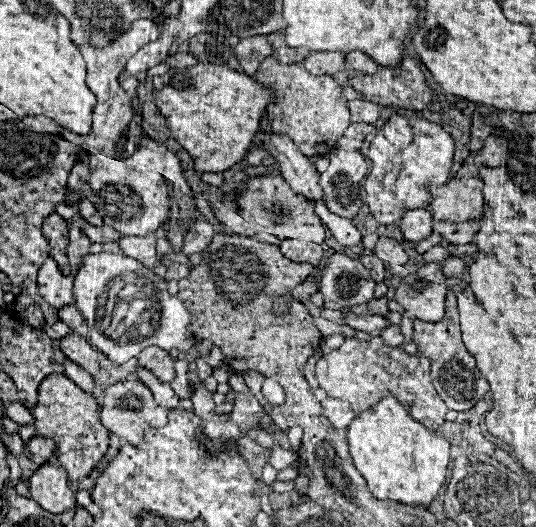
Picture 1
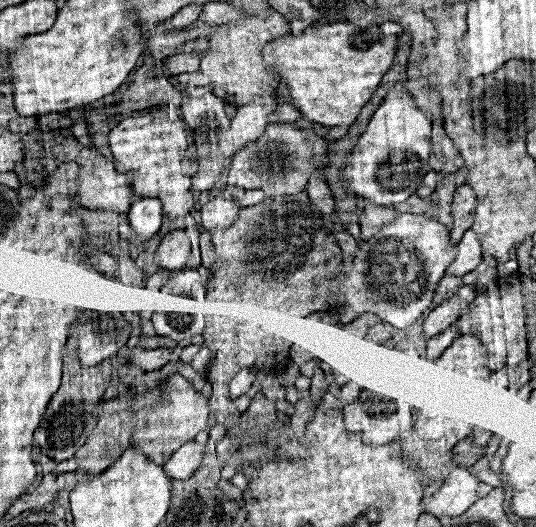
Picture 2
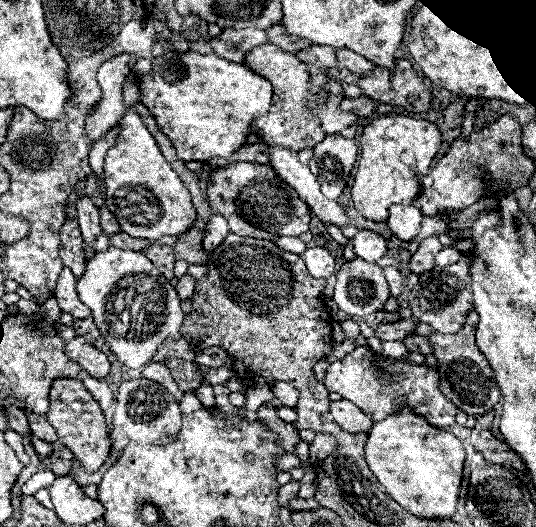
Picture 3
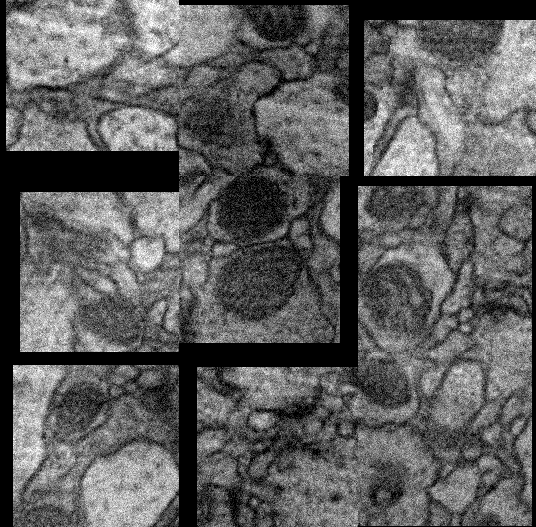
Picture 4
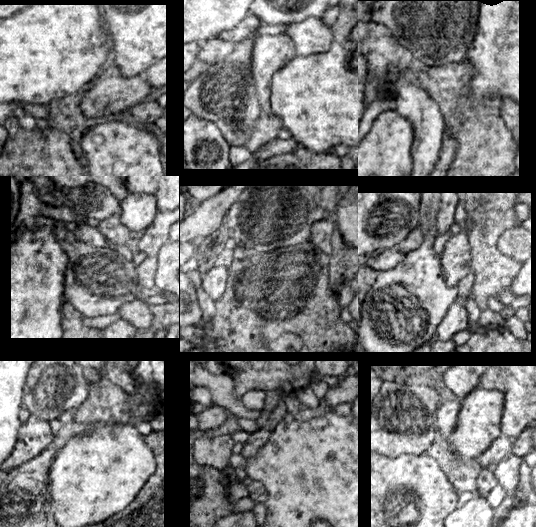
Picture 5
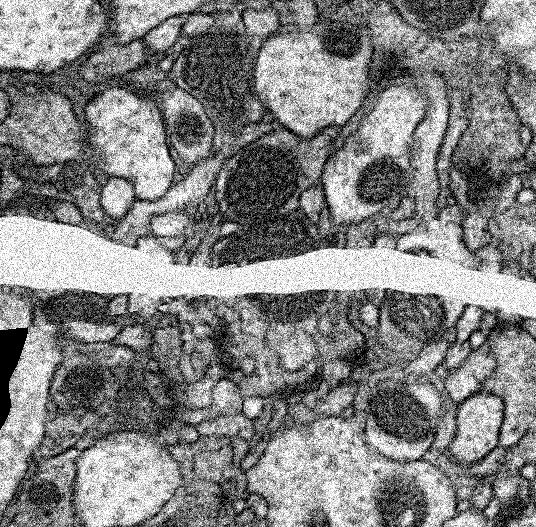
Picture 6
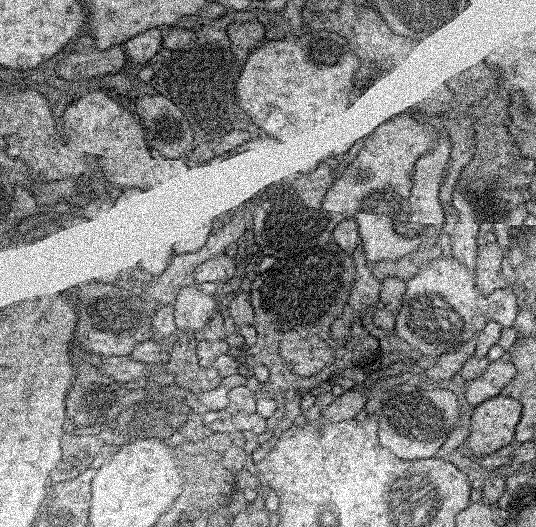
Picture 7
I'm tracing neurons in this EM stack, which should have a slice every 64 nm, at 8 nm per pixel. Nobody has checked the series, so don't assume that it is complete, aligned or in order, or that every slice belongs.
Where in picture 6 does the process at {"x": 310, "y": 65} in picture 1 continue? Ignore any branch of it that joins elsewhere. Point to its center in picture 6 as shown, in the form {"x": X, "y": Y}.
{"x": 198, "y": 24}

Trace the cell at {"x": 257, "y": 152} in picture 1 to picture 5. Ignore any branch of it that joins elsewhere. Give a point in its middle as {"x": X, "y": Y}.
{"x": 281, "y": 146}

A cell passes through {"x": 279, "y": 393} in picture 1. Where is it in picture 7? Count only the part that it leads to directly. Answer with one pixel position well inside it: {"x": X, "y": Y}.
{"x": 266, "y": 407}

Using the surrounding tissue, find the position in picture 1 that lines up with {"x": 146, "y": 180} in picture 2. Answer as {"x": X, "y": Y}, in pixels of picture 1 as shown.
{"x": 417, "y": 192}

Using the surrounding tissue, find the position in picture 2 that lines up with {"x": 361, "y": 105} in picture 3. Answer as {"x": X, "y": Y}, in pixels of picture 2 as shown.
{"x": 174, "y": 63}

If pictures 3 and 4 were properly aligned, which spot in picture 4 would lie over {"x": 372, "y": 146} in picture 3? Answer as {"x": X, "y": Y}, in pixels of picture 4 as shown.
{"x": 167, "y": 135}

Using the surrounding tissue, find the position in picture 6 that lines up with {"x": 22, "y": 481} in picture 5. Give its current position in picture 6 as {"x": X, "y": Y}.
{"x": 51, "y": 475}

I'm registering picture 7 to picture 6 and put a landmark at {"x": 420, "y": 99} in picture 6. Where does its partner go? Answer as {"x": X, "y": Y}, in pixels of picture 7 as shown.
{"x": 423, "y": 134}

